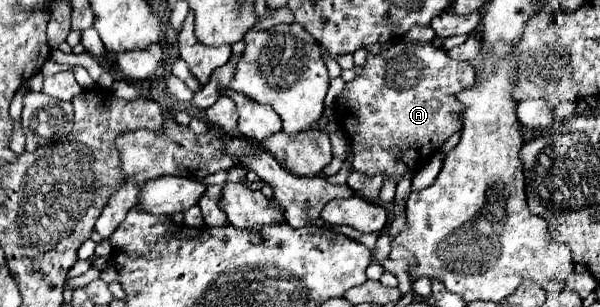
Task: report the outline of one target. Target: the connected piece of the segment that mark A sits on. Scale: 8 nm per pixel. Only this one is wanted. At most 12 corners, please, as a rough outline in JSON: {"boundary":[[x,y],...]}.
{"boundary":[[369,53],[333,103],[353,167],[397,179],[455,131],[473,65]]}

